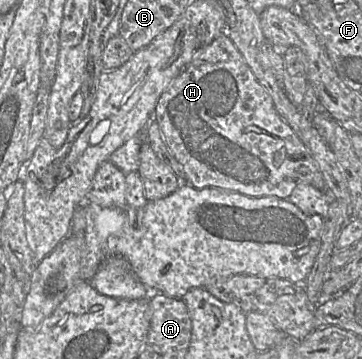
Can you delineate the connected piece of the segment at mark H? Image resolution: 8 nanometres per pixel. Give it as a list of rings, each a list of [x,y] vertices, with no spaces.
[[[226,33],[201,48],[172,80],[160,95],[153,117],[169,151],[182,165],[186,183],[197,189],[212,187],[249,197],[287,199],[297,185],[308,184],[330,194],[310,151],[278,114],[272,98]]]

